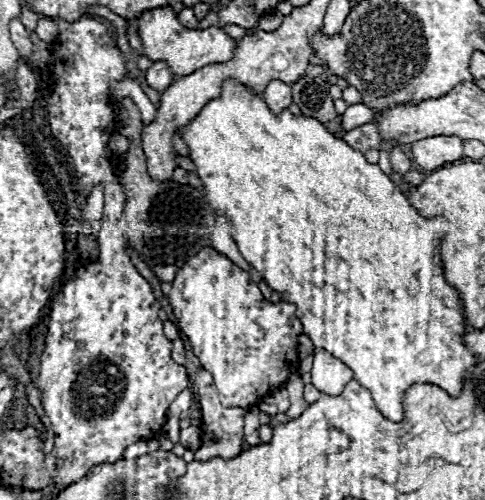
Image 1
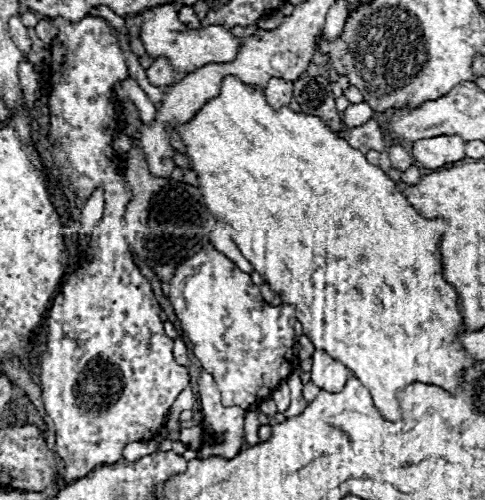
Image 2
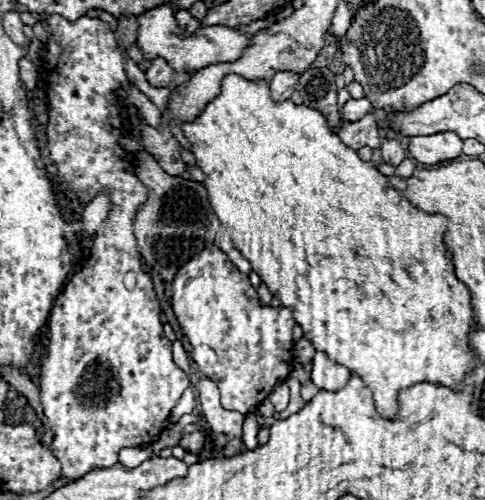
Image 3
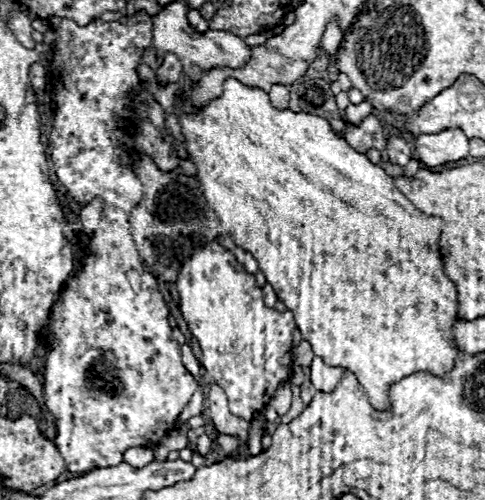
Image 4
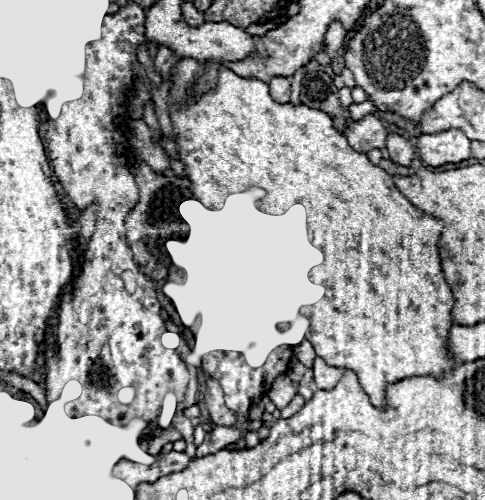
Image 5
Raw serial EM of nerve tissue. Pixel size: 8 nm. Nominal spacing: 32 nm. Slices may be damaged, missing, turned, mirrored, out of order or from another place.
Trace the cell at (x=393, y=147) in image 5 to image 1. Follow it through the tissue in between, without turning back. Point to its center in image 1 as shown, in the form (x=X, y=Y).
(x=401, y=164)

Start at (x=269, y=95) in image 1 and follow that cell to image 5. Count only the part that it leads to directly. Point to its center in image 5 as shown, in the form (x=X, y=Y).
(x=280, y=87)

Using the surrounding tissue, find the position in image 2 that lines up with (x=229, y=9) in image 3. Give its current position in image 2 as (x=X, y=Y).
(x=228, y=9)

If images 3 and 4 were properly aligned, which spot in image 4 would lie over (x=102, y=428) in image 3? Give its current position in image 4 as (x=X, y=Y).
(x=106, y=427)

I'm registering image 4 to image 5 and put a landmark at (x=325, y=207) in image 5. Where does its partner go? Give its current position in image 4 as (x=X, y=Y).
(x=326, y=206)

